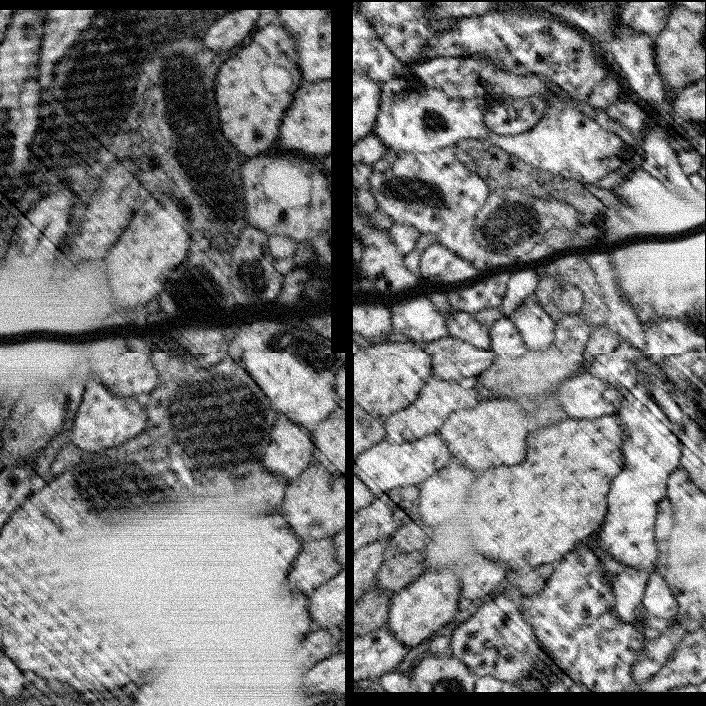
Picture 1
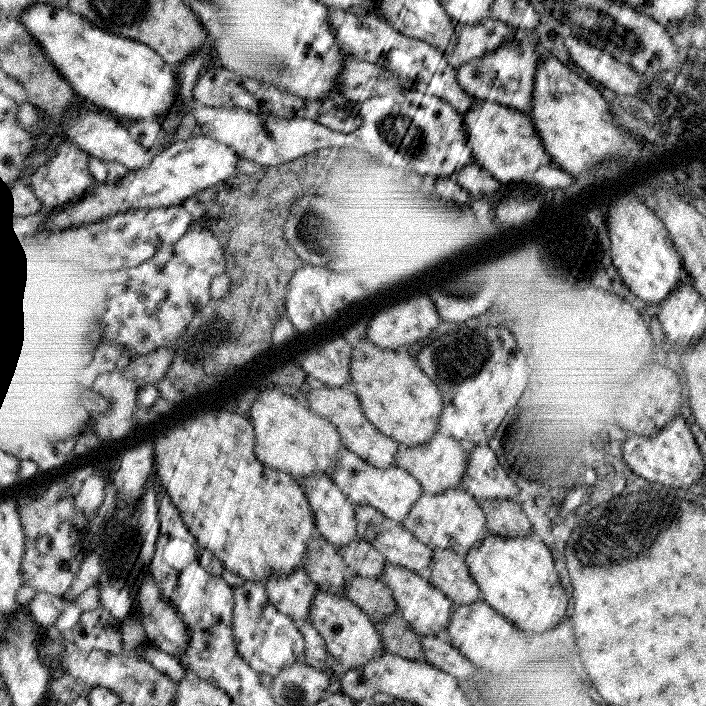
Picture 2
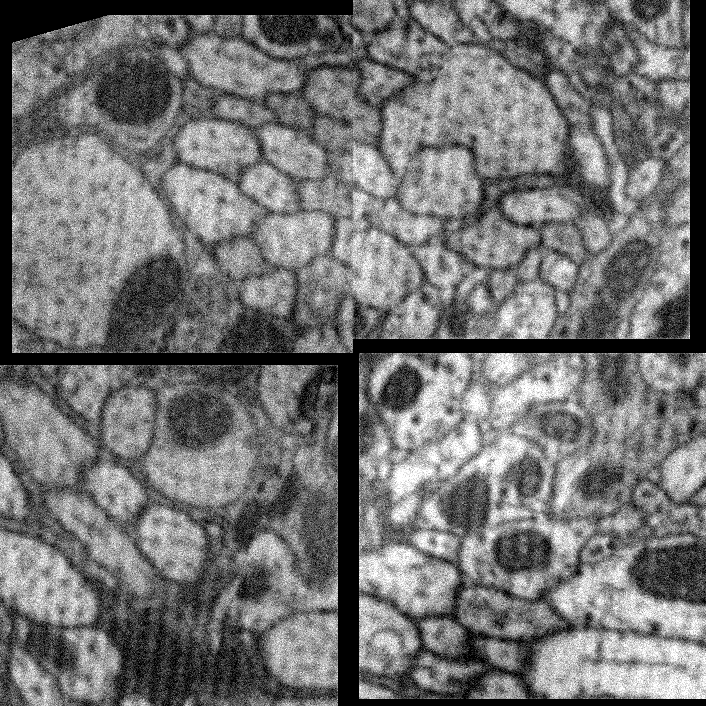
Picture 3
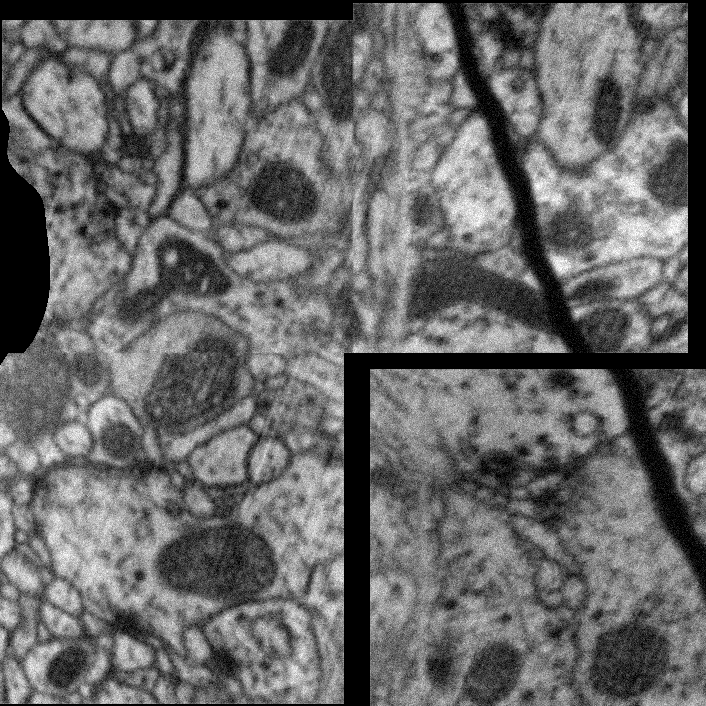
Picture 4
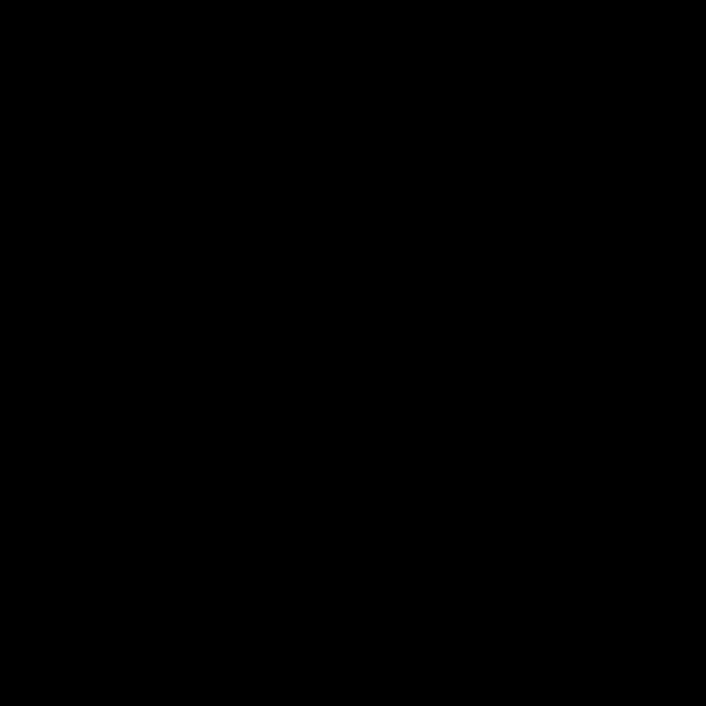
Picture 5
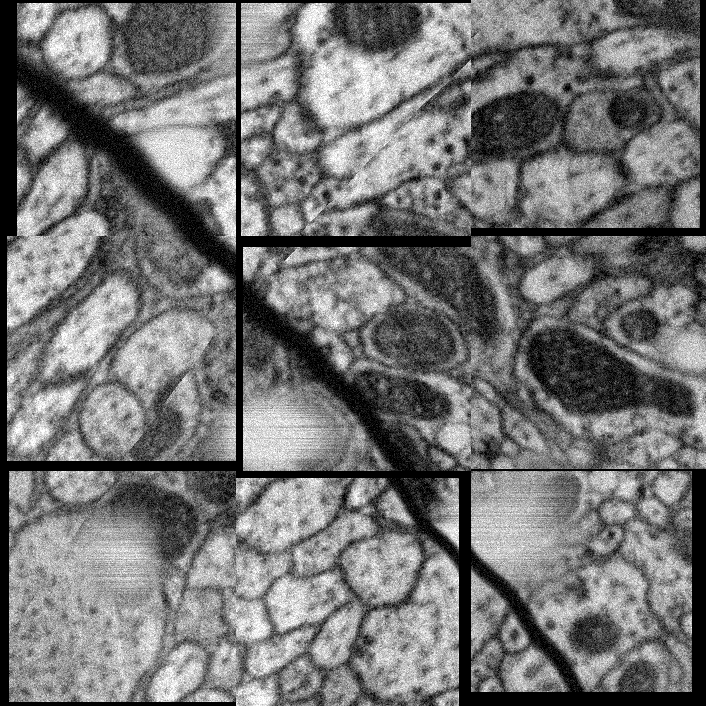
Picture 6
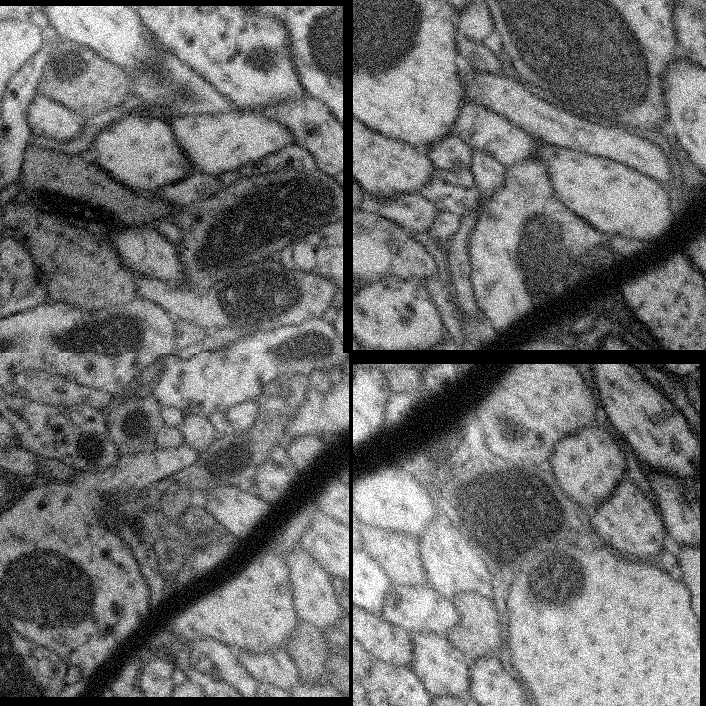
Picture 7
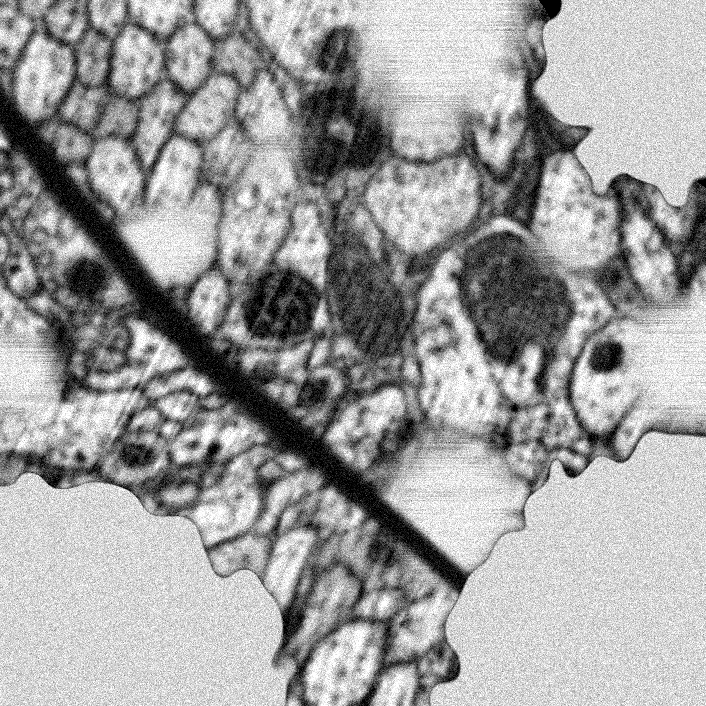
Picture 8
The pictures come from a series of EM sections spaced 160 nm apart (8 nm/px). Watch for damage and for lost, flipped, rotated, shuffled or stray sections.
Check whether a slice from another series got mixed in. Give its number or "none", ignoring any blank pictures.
4

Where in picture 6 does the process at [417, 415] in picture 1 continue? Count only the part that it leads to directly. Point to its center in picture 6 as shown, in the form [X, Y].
[319, 553]

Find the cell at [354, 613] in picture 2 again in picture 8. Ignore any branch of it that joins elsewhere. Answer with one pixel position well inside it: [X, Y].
[46, 72]

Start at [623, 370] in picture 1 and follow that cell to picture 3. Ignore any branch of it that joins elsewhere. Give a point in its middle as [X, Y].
[643, 176]

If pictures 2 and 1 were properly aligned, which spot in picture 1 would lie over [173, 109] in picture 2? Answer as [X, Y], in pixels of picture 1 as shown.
[652, 138]

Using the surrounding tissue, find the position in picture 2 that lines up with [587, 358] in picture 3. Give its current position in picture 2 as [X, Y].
[285, 304]

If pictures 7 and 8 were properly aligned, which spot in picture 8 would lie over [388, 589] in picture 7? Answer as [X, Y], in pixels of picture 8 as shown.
[191, 163]

